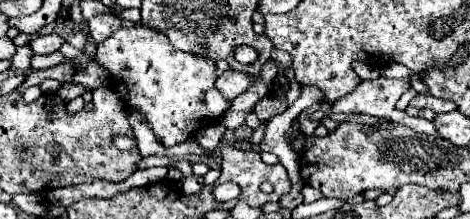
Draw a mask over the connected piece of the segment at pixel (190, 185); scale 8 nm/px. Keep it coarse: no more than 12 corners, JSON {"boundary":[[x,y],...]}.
{"boundary":[[194,174],[180,180],[184,194],[196,194],[204,178]]}

